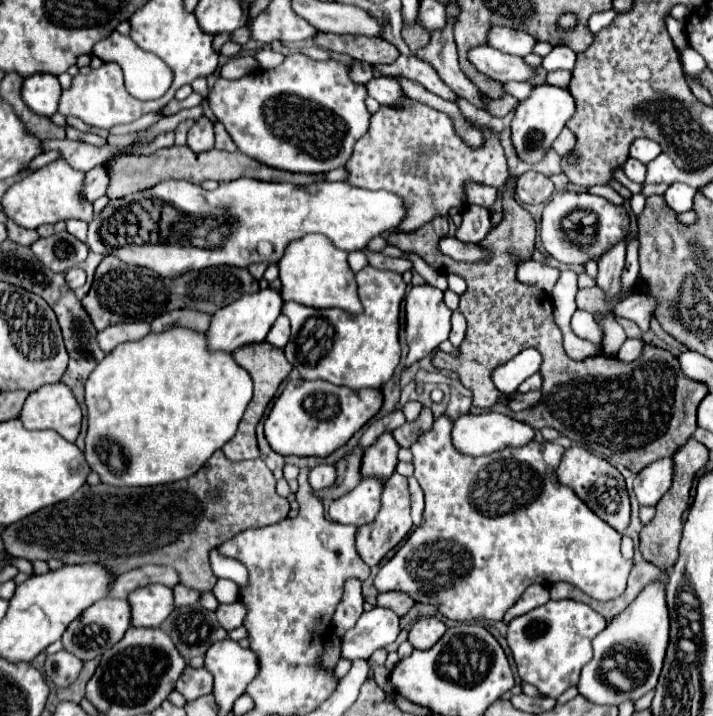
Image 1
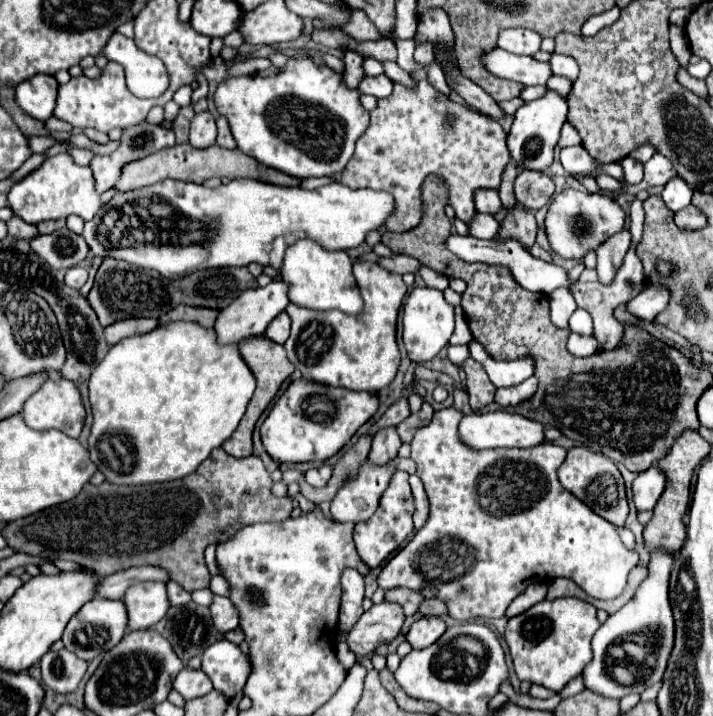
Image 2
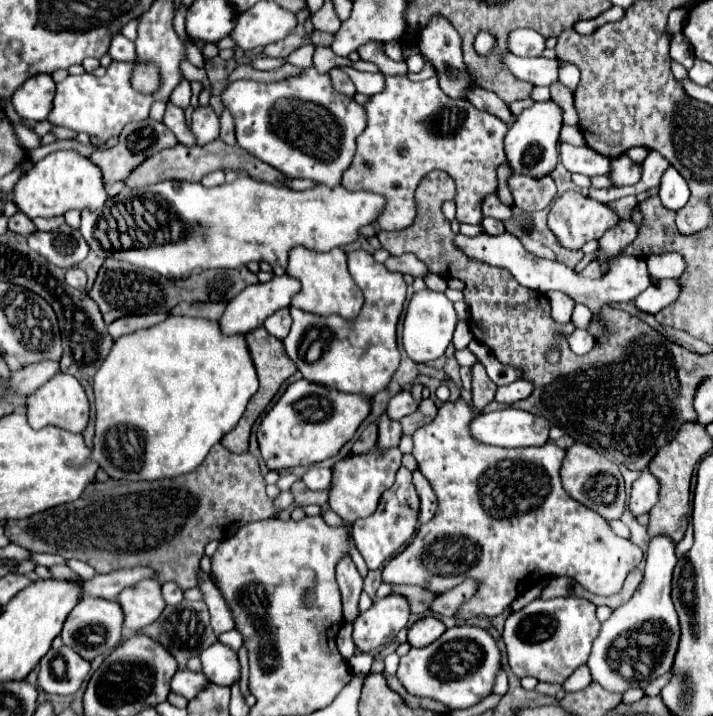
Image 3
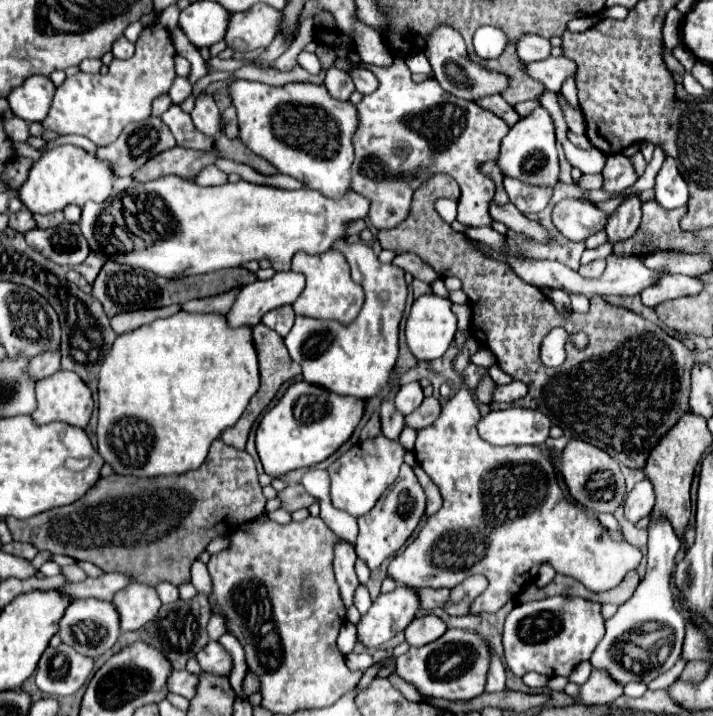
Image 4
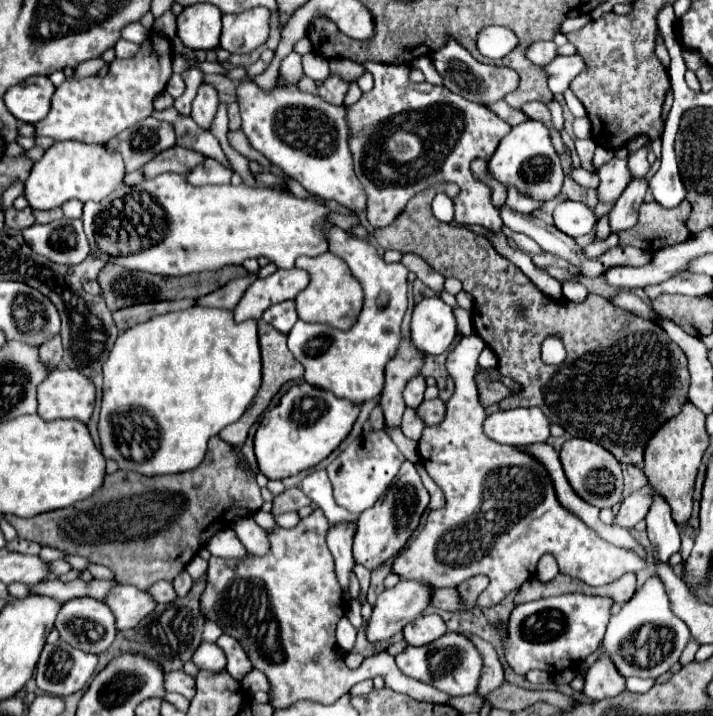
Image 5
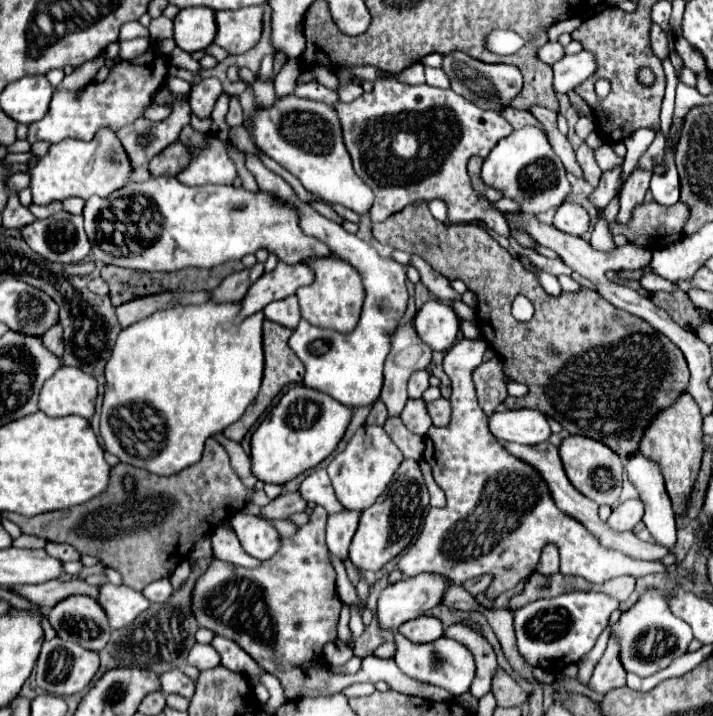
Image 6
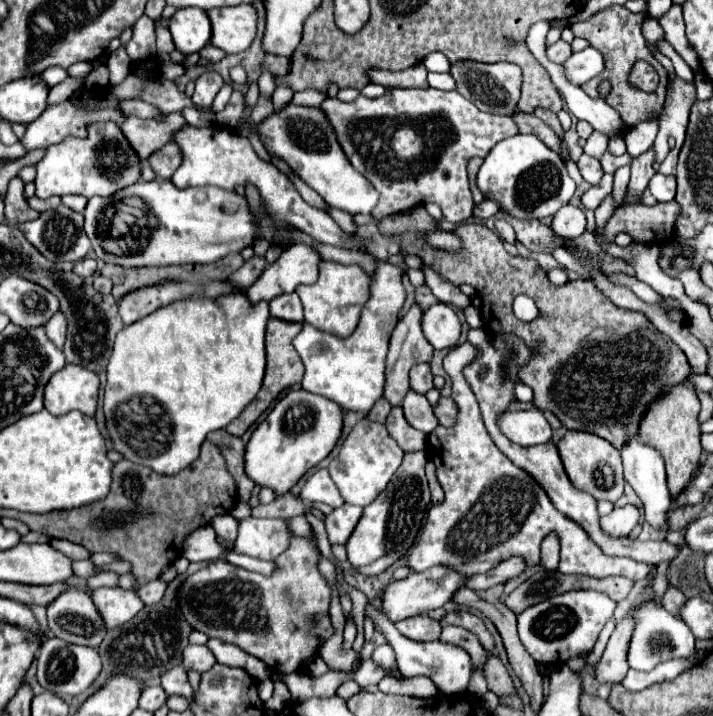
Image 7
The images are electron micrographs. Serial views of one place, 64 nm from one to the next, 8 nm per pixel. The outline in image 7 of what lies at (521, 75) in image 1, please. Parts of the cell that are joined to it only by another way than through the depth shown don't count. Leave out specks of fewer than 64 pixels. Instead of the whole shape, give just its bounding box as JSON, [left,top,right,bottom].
[564,48,604,86]

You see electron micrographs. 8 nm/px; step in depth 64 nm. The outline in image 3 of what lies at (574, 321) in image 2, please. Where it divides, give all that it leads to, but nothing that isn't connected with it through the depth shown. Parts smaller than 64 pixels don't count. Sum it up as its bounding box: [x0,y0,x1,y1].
[572,304,592,330]

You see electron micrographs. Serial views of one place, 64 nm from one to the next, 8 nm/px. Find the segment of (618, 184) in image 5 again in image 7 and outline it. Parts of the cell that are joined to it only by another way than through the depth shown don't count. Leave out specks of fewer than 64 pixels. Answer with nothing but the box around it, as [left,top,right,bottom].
[582,174,614,210]

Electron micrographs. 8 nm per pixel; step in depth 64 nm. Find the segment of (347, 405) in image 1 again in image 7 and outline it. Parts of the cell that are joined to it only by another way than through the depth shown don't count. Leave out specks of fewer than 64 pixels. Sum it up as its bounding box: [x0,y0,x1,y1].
[246,390,344,494]

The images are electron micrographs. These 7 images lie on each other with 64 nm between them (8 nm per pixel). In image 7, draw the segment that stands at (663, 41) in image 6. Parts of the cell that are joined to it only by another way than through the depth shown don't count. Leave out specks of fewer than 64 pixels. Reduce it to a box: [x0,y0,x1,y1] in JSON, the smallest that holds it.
[642,17,664,46]

